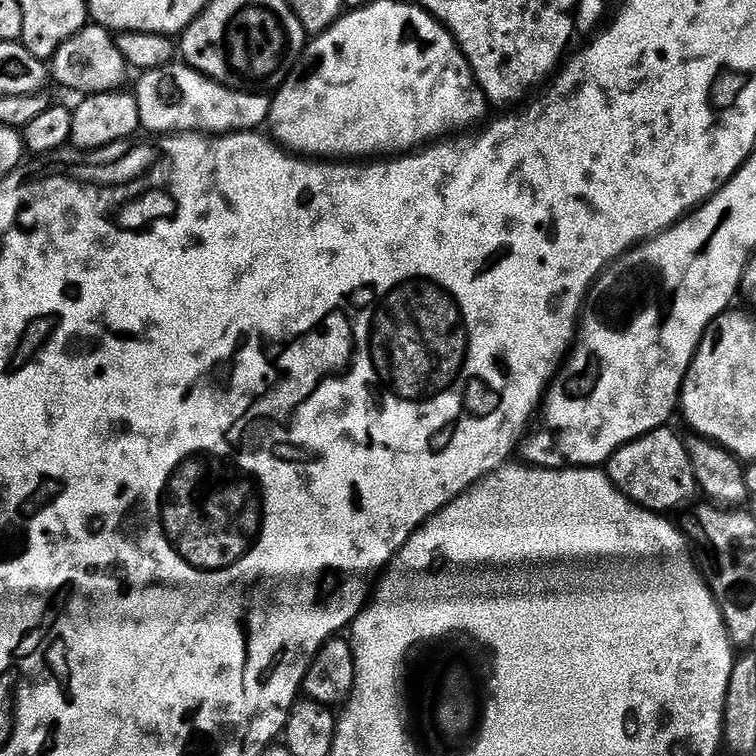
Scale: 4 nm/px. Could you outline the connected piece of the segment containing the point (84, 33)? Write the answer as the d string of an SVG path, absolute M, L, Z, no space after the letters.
M89 22L82 30L78 30L78 34L66 38L66 42L58 46L50 61L50 72L62 87L84 96L97 96L103 92L123 89L124 79L130 73L130 65L120 53L119 43L114 39L113 33L98 23Z

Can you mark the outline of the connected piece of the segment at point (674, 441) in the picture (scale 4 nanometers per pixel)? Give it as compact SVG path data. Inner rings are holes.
M668 426L655 428L645 436L623 444L606 465L609 480L623 496L657 514L671 513L671 508L678 507L698 492L685 441L679 440L670 429Z

